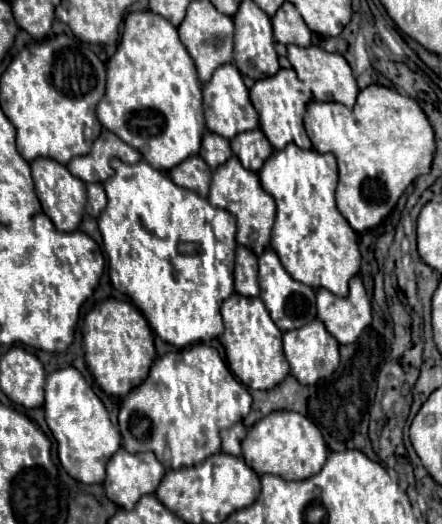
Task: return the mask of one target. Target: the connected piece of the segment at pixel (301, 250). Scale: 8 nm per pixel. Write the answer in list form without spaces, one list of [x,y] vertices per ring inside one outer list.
[[[289,144],[285,150],[273,152],[273,156],[263,164],[259,180],[277,206],[271,248],[277,252],[281,264],[285,264],[285,270],[295,280],[301,280],[301,284],[309,284],[313,290],[325,288],[335,296],[345,298],[349,292],[349,280],[359,272],[361,252],[357,232],[349,228],[349,222],[335,206],[335,156],[301,150],[295,144]]]

